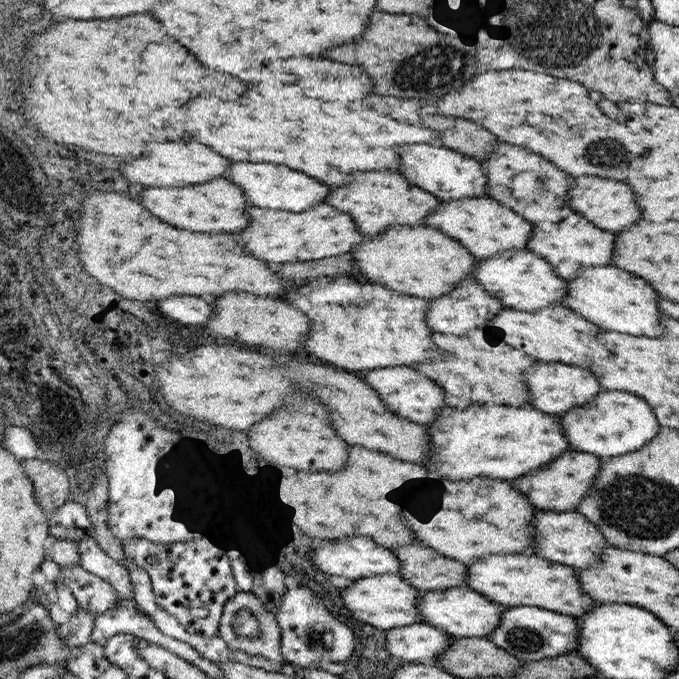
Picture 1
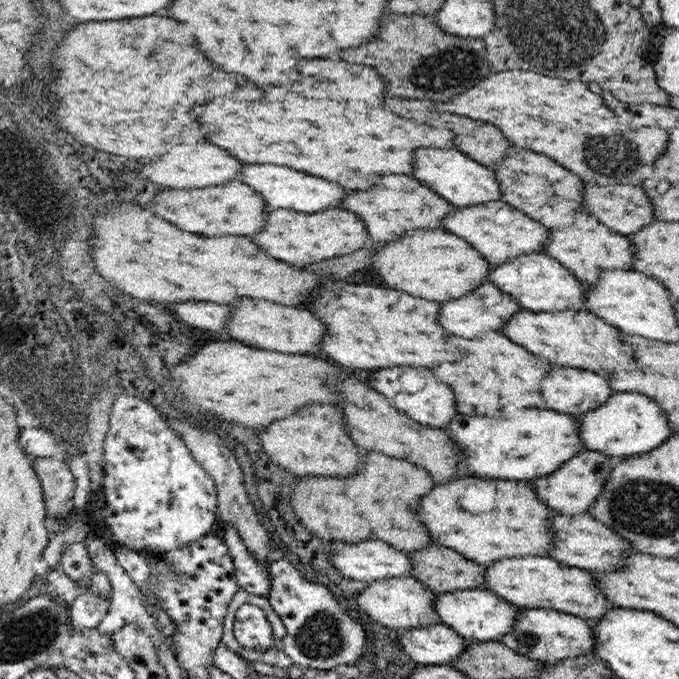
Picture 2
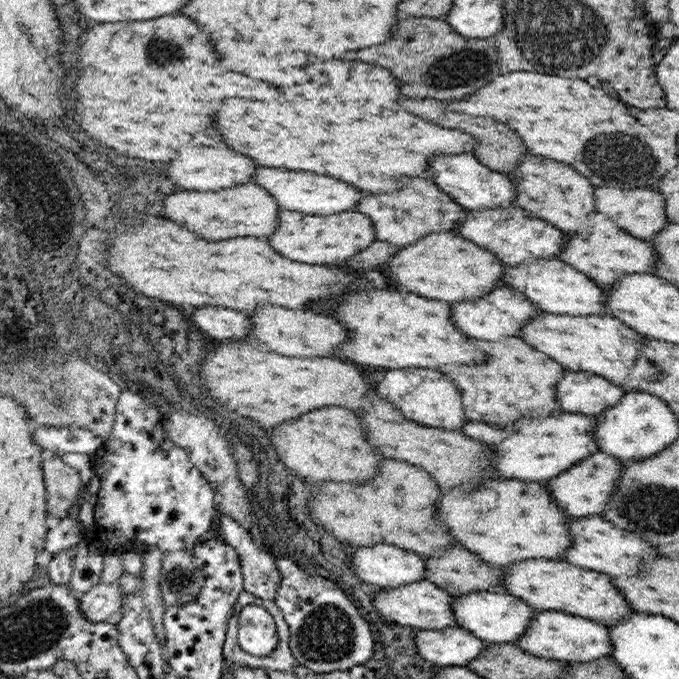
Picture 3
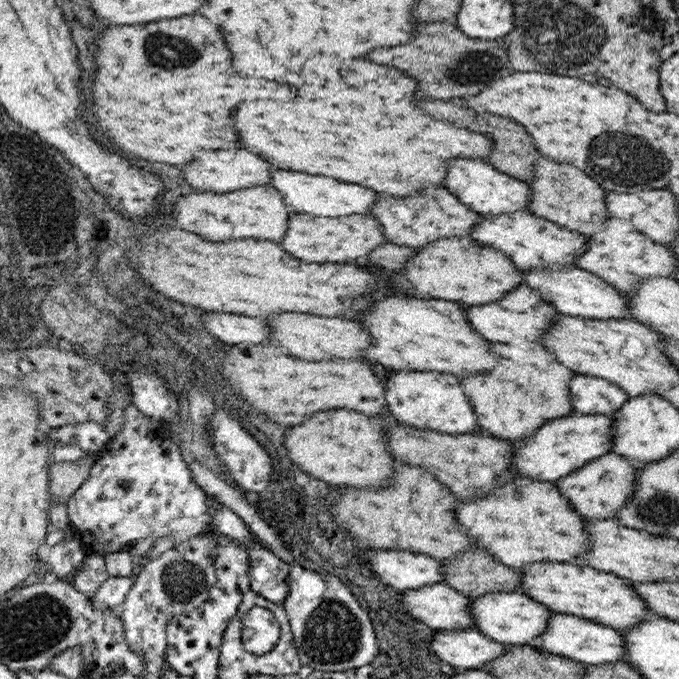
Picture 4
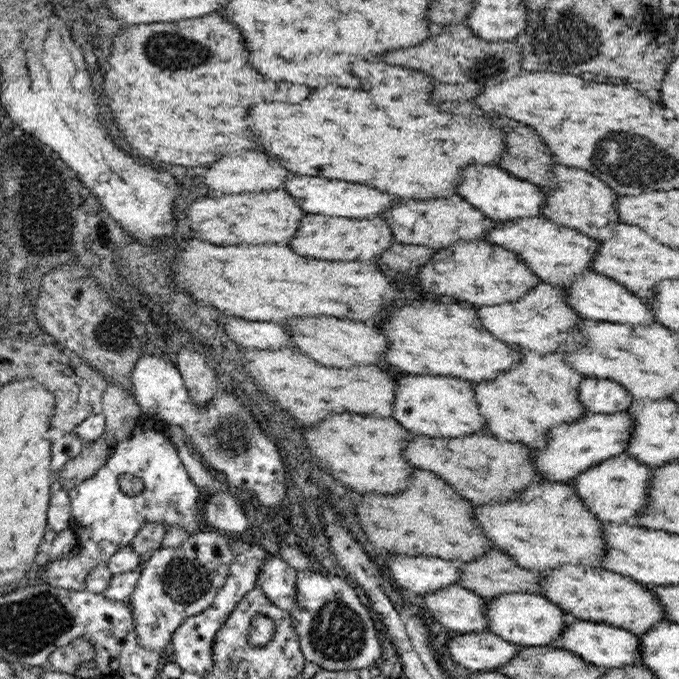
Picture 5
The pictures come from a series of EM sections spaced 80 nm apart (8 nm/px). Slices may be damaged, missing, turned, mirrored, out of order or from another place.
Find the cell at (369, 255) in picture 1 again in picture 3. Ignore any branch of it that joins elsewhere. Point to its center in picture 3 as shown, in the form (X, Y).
(444, 266)

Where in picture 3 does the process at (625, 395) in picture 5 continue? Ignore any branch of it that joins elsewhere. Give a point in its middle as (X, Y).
(582, 394)

